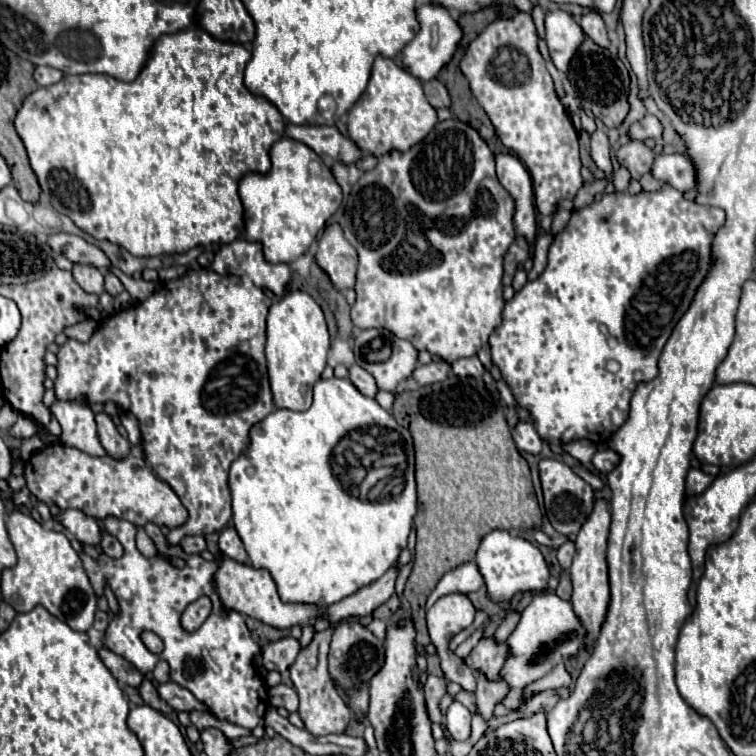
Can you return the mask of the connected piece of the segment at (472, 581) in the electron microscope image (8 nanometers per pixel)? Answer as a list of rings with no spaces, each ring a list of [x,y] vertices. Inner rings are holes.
[[[467,562],[467,564],[461,564],[457,566],[455,570],[447,572],[437,588],[431,592],[429,600],[427,600],[427,608],[441,596],[447,596],[447,594],[471,594],[471,592],[477,592],[479,588],[483,586],[483,578],[475,566],[475,562]]]

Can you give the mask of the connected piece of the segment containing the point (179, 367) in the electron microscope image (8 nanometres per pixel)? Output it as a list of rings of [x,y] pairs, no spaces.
[[[187,266],[187,272],[179,278],[173,278],[169,282],[161,282],[159,288],[145,300],[139,304],[131,304],[111,316],[105,316],[99,322],[99,328],[95,330],[95,334],[87,340],[87,342],[79,342],[69,338],[63,346],[59,346],[57,352],[57,378],[55,378],[55,398],[57,400],[71,400],[71,402],[81,402],[83,398],[87,398],[87,404],[105,404],[105,402],[115,402],[117,406],[121,406],[123,410],[131,412],[137,420],[139,420],[139,428],[143,434],[143,452],[145,452],[145,460],[149,460],[151,470],[155,472],[157,478],[161,478],[163,482],[167,482],[175,494],[181,498],[183,506],[189,512],[189,518],[183,526],[177,526],[173,530],[169,530],[167,540],[171,544],[179,544],[183,536],[193,536],[193,534],[211,534],[211,532],[221,532],[229,520],[231,520],[231,498],[229,498],[229,486],[227,486],[227,476],[229,476],[229,466],[231,462],[243,454],[243,450],[247,450],[249,444],[249,428],[263,420],[273,408],[273,396],[269,390],[269,380],[267,380],[267,364],[265,364],[265,318],[267,318],[267,310],[269,310],[271,300],[263,294],[261,288],[257,288],[251,278],[247,276],[221,276],[215,274],[209,268],[195,268],[195,266]]]

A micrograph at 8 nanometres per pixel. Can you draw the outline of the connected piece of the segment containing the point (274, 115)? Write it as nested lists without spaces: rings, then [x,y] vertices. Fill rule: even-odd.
[[[191,26],[189,30],[179,30],[175,34],[159,36],[157,42],[151,48],[151,54],[141,70],[141,74],[133,82],[119,82],[117,78],[105,76],[105,74],[77,74],[77,76],[65,76],[53,86],[41,86],[35,92],[31,92],[23,106],[17,112],[15,128],[19,138],[23,140],[31,168],[39,180],[41,190],[45,192],[45,198],[49,204],[69,216],[83,232],[91,234],[97,240],[109,240],[113,244],[123,246],[133,256],[161,256],[161,254],[173,254],[173,252],[187,252],[201,244],[225,244],[241,236],[243,232],[243,206],[237,194],[237,184],[245,172],[267,172],[269,162],[269,150],[271,146],[283,136],[285,120],[281,112],[265,98],[253,96],[243,86],[243,72],[251,58],[251,52],[245,50],[241,44],[231,42],[219,42],[201,28],[197,30]]]

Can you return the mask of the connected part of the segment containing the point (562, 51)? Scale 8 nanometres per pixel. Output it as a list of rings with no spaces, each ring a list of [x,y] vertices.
[[[551,10],[545,14],[545,40],[553,64],[559,70],[567,70],[569,62],[583,42],[585,34],[573,16],[565,10]]]

